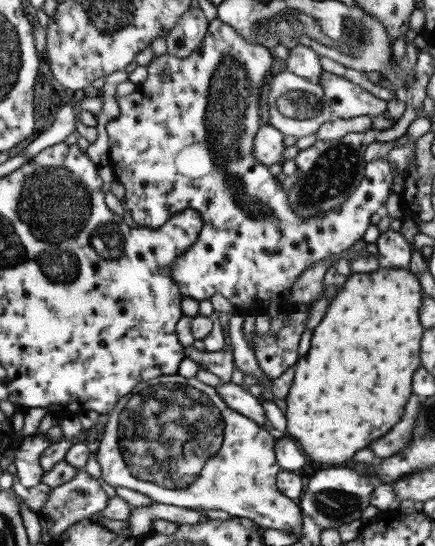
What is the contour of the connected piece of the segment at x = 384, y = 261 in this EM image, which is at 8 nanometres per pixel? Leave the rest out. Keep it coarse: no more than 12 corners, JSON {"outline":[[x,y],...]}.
{"outline":[[399,231],[377,237],[380,267],[408,269],[411,252]]}

